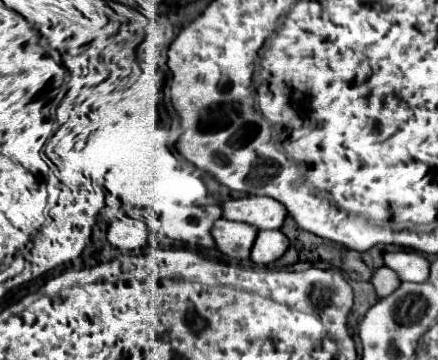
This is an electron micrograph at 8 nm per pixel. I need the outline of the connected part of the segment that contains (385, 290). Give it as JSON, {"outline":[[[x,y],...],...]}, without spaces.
{"outline":[[[379,267],[371,279],[375,291],[379,297],[385,297],[385,295],[391,295],[399,285],[401,285],[401,279],[399,275],[395,275],[393,269],[389,267]]]}

